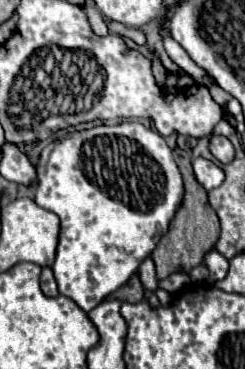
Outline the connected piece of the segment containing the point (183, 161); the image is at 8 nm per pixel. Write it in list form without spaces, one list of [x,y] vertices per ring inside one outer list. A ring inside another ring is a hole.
[[[174,149],[174,159],[182,171],[182,177],[184,177],[184,189],[186,189],[186,195],[184,195],[184,203],[180,207],[180,211],[176,213],[176,217],[172,219],[172,225],[170,225],[170,231],[160,239],[158,247],[154,249],[152,253],[152,259],[156,263],[156,273],[158,273],[158,279],[166,279],[168,275],[172,273],[178,273],[178,271],[184,271],[184,273],[190,273],[192,267],[198,267],[202,261],[204,261],[204,255],[208,251],[214,249],[218,237],[220,237],[220,223],[218,223],[218,217],[214,213],[214,209],[210,207],[208,203],[208,193],[204,187],[200,187],[200,183],[196,181],[196,175],[192,171],[192,161],[190,161],[190,155],[182,149]]]

